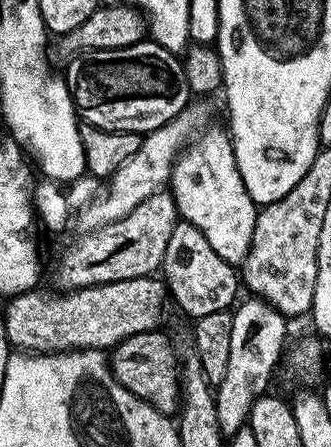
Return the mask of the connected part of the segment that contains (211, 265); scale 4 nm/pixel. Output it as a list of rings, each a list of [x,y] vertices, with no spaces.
[[[178,221],[175,229],[171,229],[171,241],[167,241],[167,249],[163,253],[160,270],[165,271],[163,282],[172,302],[174,299],[178,309],[183,314],[190,315],[190,320],[196,321],[199,317],[207,317],[207,313],[228,311],[234,306],[233,298],[237,295],[237,283],[239,287],[238,272],[236,275],[233,272],[236,271],[234,264],[223,261],[223,257],[219,257],[219,253],[215,253],[215,249],[211,249],[211,241],[207,241],[207,237],[203,237],[203,233],[199,229],[195,229],[195,225]]]

